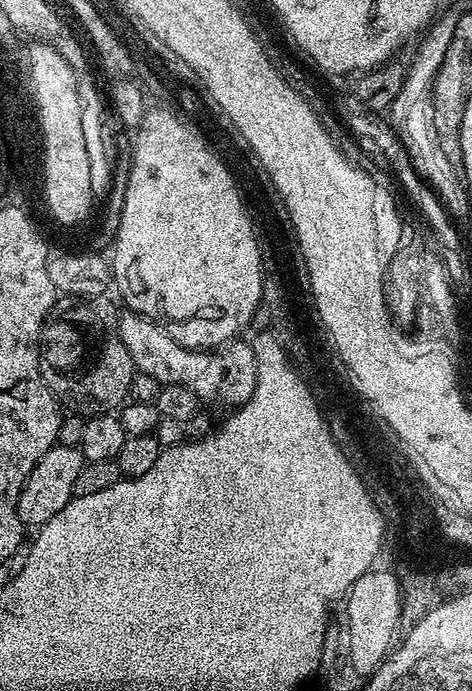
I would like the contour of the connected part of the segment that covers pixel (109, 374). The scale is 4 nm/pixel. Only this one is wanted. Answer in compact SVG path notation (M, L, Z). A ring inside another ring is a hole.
M60 298L52 305L40 330L40 373L46 386L65 409L75 415L102 416L117 411L129 399L134 369L132 359L116 333L118 316L103 312L84 298ZM64 332L96 332L72 344L64 361Z

